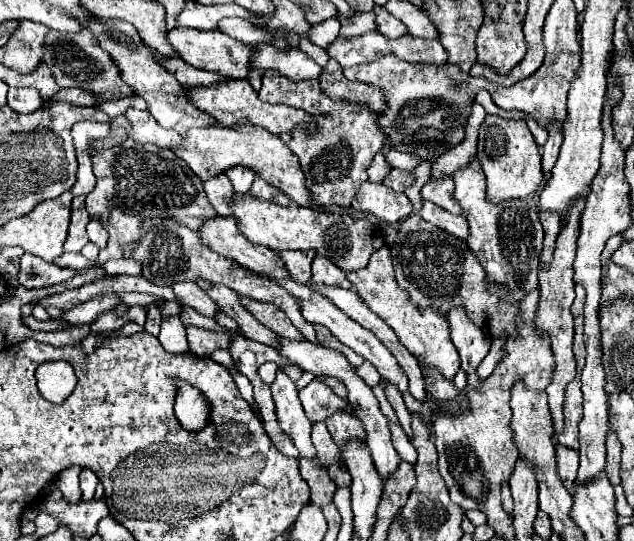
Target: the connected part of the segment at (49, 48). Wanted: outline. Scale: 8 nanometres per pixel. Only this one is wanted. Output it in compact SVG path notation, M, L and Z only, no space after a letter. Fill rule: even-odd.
M89 29L69 35L49 31L45 45L45 63L53 71L53 77L59 87L77 87L89 91L91 95L95 95L97 105L103 101L117 101L135 95L133 87L123 83L121 71L117 71L117 63L113 63L113 59L109 59L105 51L101 51L101 45L97 43L97 39L93 39Z

